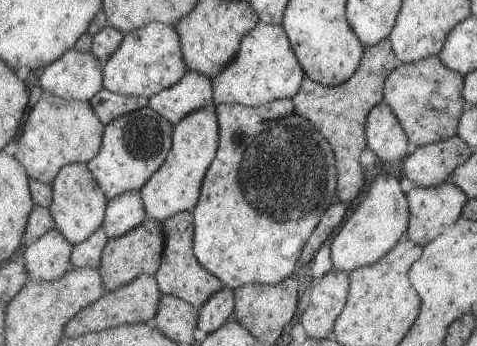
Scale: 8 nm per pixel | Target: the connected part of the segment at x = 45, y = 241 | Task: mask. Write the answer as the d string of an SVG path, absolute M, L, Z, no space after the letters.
M51 229L25 249L22 261L30 275L46 281L59 281L73 269L74 245L60 233Z

